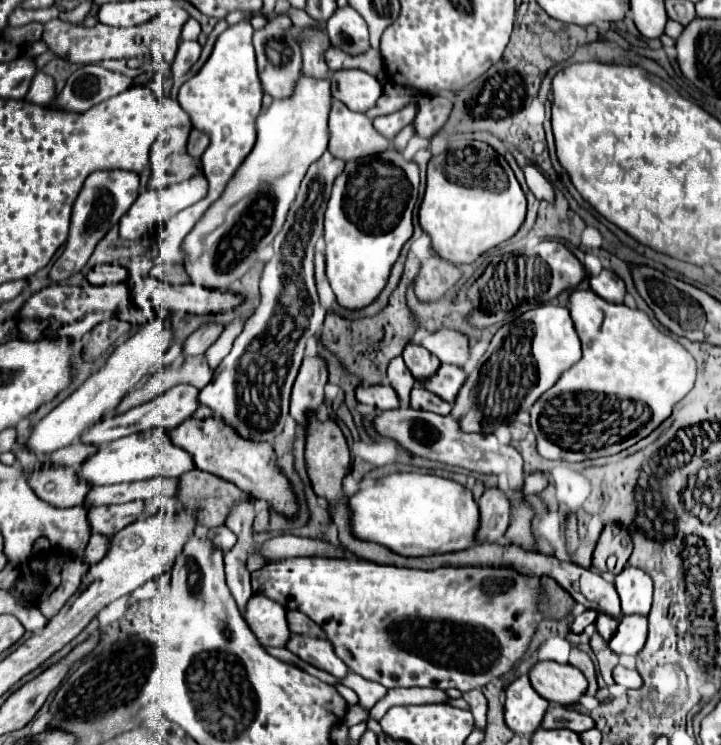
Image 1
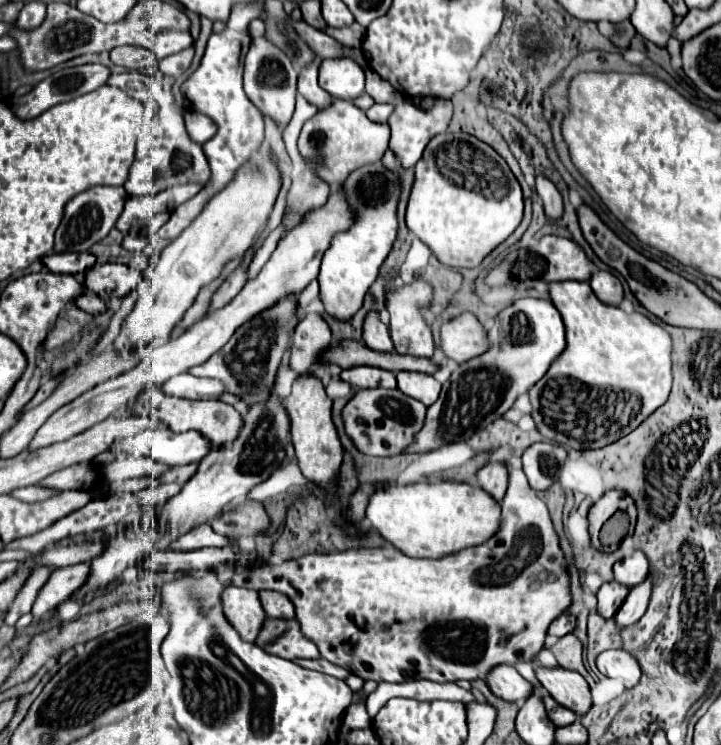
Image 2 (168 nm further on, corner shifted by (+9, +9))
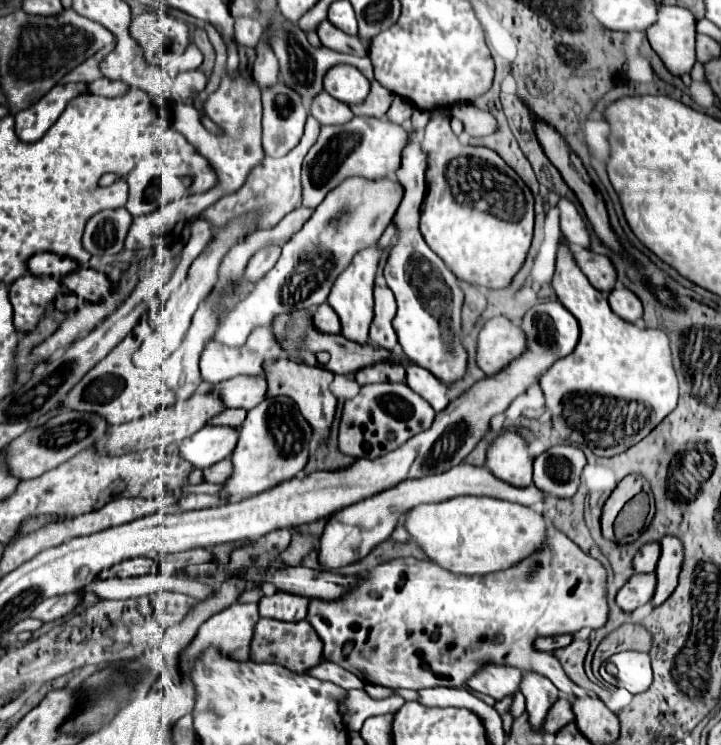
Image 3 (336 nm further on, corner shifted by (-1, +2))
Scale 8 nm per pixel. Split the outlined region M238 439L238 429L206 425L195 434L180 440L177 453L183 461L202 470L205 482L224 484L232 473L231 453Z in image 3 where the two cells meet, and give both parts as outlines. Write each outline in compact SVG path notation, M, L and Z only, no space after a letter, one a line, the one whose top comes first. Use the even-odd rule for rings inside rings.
M206 425L189 438L180 440L176 454L183 458L183 461L191 463L194 469L204 470L220 460L230 458L236 439L238 429Z
M226 458L208 466L202 470L202 478L205 482L213 484L224 484L227 481L228 475L232 473L232 462L230 458Z

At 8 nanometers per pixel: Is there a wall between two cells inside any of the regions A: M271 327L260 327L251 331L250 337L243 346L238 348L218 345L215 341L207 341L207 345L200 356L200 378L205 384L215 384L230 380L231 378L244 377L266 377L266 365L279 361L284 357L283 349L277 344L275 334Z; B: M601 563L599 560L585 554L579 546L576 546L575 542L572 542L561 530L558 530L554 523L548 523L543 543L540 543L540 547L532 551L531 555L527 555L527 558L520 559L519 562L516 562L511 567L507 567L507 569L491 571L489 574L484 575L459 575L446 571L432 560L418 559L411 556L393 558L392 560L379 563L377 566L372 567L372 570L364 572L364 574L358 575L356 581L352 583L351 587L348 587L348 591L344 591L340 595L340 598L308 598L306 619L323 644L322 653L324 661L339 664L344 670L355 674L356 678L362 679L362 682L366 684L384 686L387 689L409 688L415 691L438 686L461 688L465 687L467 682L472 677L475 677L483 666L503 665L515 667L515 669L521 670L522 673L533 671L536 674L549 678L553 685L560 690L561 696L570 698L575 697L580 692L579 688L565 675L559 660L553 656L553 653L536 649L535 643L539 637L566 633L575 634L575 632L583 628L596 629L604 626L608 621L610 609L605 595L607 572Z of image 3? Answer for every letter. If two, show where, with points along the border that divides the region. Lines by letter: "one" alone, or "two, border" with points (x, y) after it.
A: one
B: one

